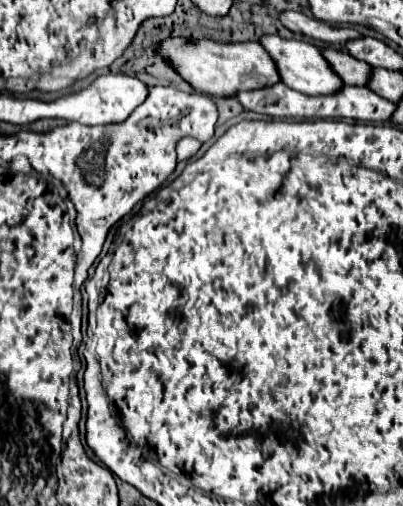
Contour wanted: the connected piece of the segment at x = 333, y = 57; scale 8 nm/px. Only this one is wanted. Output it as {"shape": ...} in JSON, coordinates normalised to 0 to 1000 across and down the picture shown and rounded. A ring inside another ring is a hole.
{"shape":[[[801,95],[801,115],[816,123],[816,130],[831,138],[831,146],[846,150],[856,166],[906,170],[916,158],[921,130],[911,123],[896,123],[876,115],[871,107],[831,95]]]}

